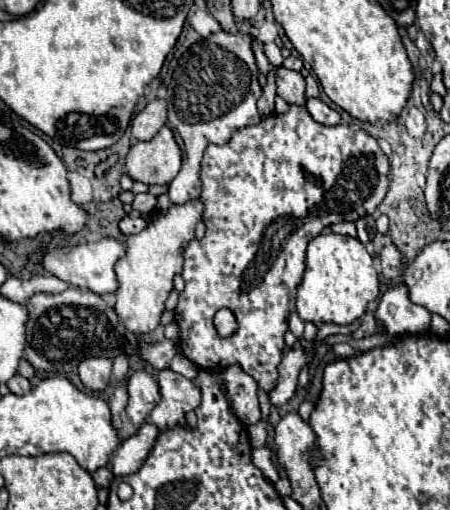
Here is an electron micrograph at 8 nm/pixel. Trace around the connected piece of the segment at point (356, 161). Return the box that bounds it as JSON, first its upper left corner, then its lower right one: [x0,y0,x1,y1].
[176,105,390,393]

